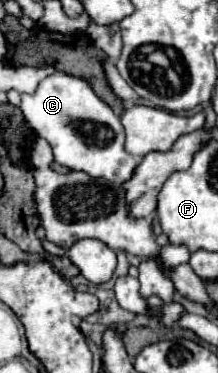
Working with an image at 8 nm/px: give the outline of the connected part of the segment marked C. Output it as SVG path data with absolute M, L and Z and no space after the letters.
M54 71L40 81L34 93L22 95L20 109L34 133L50 143L60 165L114 183L124 183L132 177L138 159L124 151L124 127L118 115L96 97L84 79Z

